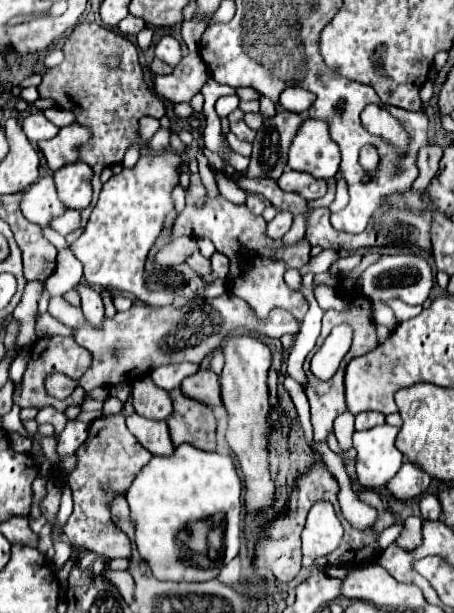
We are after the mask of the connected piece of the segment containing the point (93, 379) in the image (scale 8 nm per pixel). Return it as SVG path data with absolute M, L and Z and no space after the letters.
M224 292L218 298L204 298L198 306L132 306L126 312L118 312L114 318L106 318L102 330L96 330L92 324L88 324L82 310L64 302L62 296L50 300L48 314L74 328L74 340L94 356L90 370L86 370L86 374L80 378L80 386L86 392L94 390L96 386L128 384L128 378L134 380L164 364L200 364L236 330L248 330L250 334L262 334L268 338L282 338L284 334L296 334L300 330L296 318L292 318L292 314L286 310L272 310L268 318L262 320L256 318L254 310L244 300L230 292Z

